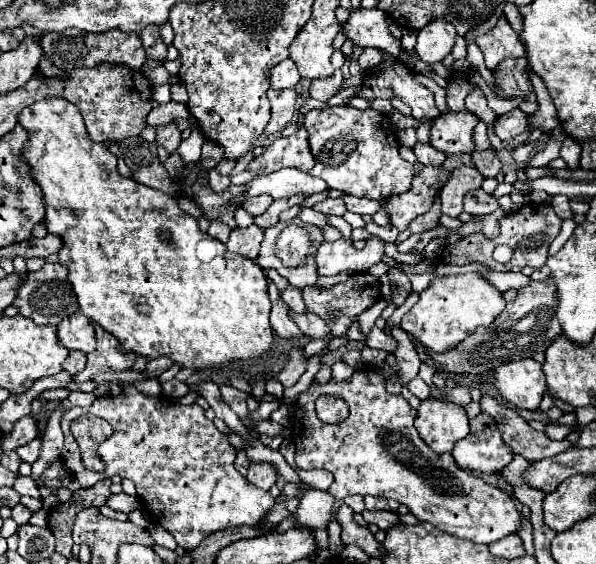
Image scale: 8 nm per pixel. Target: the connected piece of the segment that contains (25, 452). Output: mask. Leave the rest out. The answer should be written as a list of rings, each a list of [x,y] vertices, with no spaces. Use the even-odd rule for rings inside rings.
[[[37,437],[37,439],[33,439],[31,443],[27,443],[27,445],[19,447],[19,449],[17,449],[17,453],[19,453],[21,461],[27,461],[27,463],[35,463],[35,459],[39,457],[39,447],[41,447],[41,439]]]

